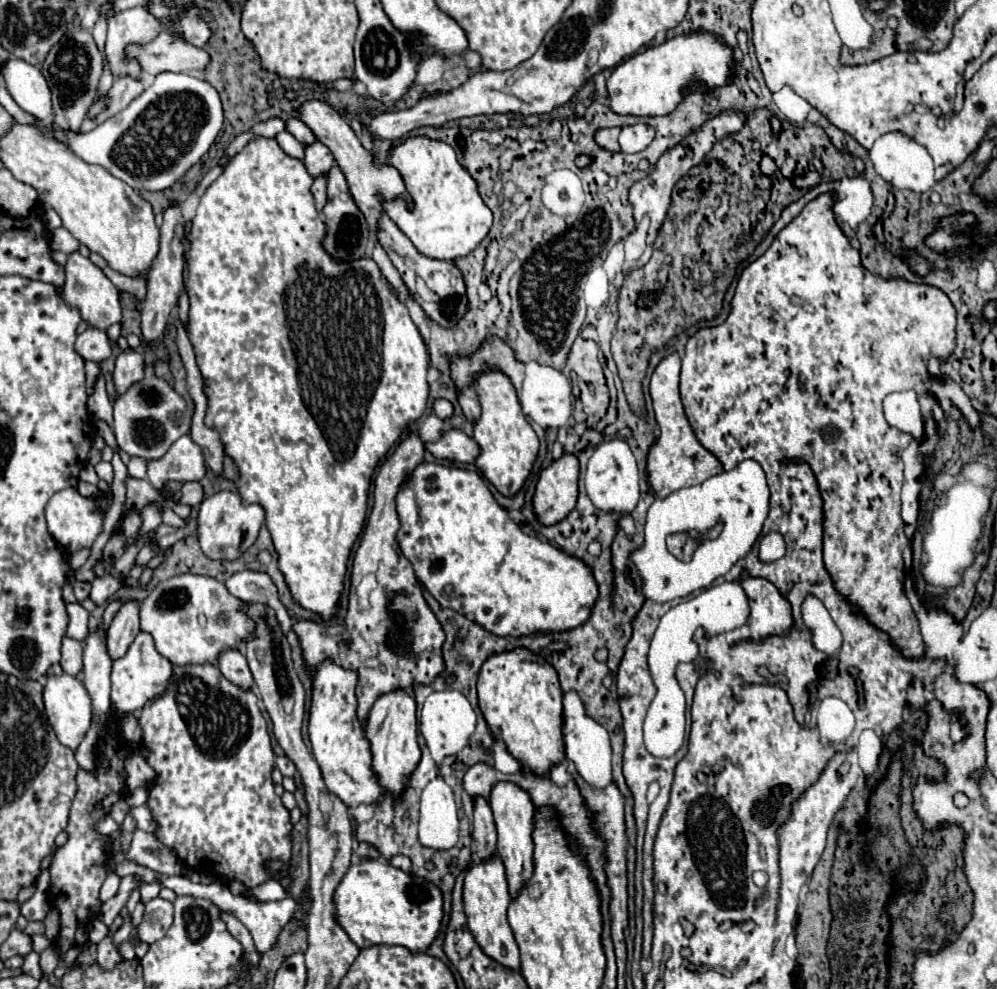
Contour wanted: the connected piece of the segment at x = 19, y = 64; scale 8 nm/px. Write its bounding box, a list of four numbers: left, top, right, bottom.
[2,59,54,121]

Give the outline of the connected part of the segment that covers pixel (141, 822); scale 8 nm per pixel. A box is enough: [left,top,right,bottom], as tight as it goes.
[130,805,158,833]

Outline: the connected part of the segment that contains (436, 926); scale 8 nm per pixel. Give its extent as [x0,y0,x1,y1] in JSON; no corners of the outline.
[334,859,442,951]

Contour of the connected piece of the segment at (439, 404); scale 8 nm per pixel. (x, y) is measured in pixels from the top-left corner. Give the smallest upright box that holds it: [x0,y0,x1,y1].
[434,399,452,419]

